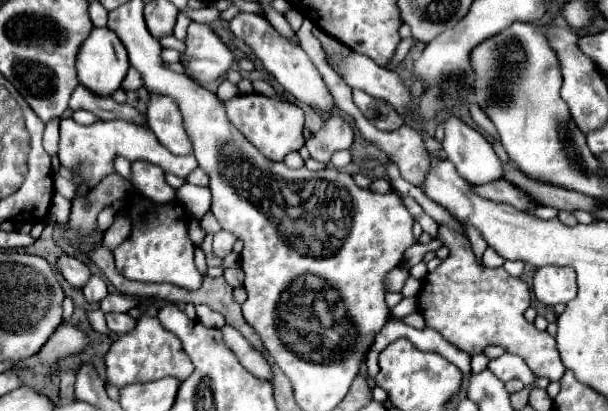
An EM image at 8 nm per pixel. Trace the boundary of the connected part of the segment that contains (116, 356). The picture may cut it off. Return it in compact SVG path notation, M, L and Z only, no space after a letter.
M143 316L131 334L122 335L111 344L105 384L121 390L127 384L153 382L167 376L183 382L191 372L193 372L193 364L189 356L183 352L181 340L175 338L173 332L167 332L157 318Z

